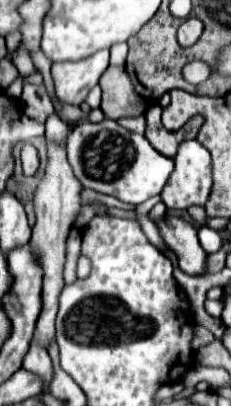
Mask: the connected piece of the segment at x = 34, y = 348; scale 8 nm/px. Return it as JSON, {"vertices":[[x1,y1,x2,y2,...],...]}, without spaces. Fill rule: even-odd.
{"vertices":[[31,342,29,352,27,352,25,358,23,358,23,368,29,370,29,372,33,372,33,374,51,378,51,374,53,374,53,364,51,364,51,358,49,358,45,346,39,346,39,344]]}

